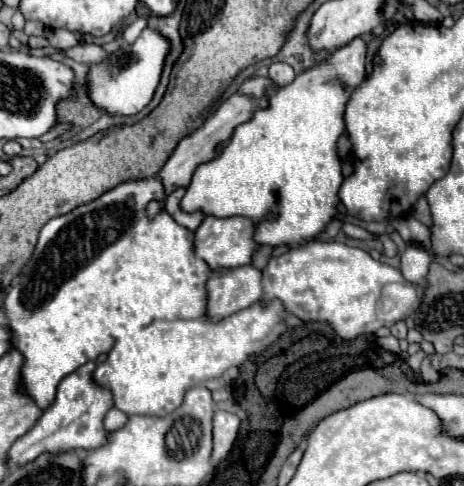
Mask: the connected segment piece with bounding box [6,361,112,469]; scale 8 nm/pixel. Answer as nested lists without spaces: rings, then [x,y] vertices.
[[[88,361],[58,385],[58,395],[52,407],[48,407],[36,421],[36,425],[26,435],[22,435],[8,451],[6,455],[8,469],[24,467],[24,463],[30,463],[32,459],[36,459],[36,455],[42,455],[44,451],[72,451],[72,449],[86,451],[106,443],[102,419],[106,411],[112,407],[112,395],[92,381],[94,367],[96,363]]]

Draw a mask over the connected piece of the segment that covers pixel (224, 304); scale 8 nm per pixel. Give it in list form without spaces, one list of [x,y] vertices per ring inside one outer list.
[[[244,265],[236,269],[220,269],[210,275],[206,283],[208,305],[206,305],[206,319],[218,323],[244,307],[250,307],[262,297],[260,285],[260,271]]]

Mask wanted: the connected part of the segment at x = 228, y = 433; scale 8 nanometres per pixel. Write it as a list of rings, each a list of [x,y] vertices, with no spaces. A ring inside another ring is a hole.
[[[216,411],[214,413],[214,451],[212,451],[212,463],[220,463],[230,453],[236,437],[238,437],[240,419],[234,413],[228,411]]]

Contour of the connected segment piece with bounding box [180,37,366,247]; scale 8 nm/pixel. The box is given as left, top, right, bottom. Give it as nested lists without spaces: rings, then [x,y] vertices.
[[[356,37],[348,45],[332,51],[320,63],[298,73],[290,85],[278,87],[268,97],[266,107],[256,109],[250,121],[234,129],[230,141],[212,161],[196,167],[192,181],[186,187],[186,195],[180,201],[180,209],[186,213],[202,211],[204,215],[220,219],[234,215],[248,217],[254,223],[254,241],[258,245],[302,247],[304,243],[314,241],[338,213],[338,191],[344,177],[336,145],[346,133],[344,111],[348,95],[352,95],[352,87],[356,87],[356,83],[364,81],[364,65],[366,43]]]

